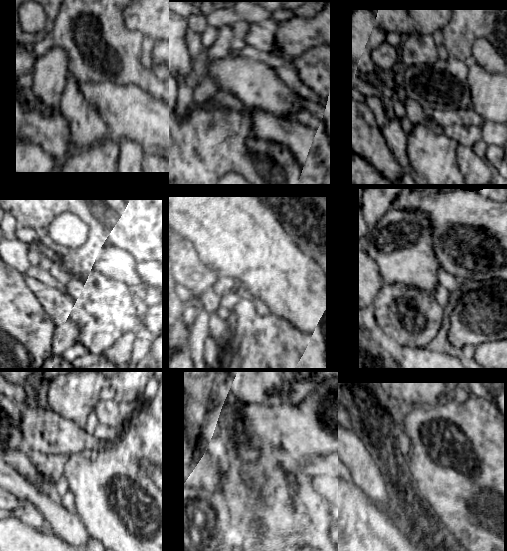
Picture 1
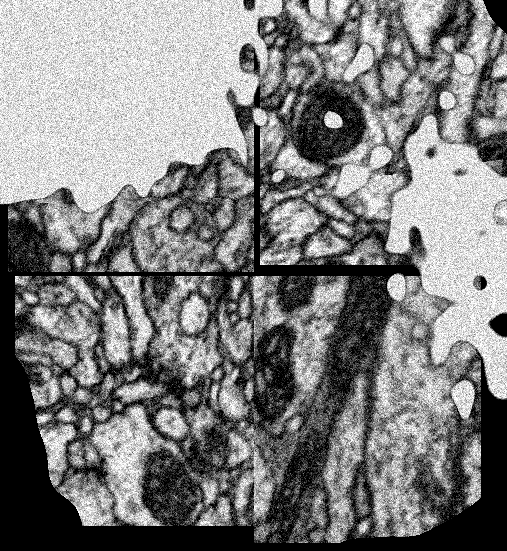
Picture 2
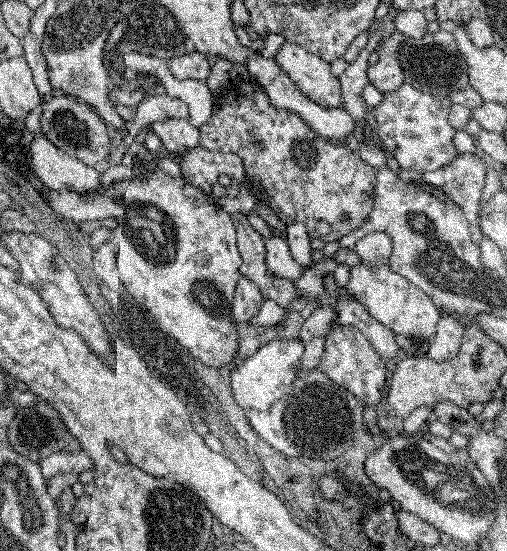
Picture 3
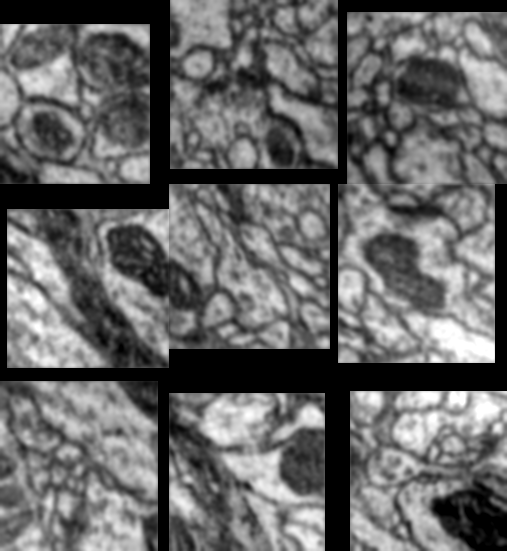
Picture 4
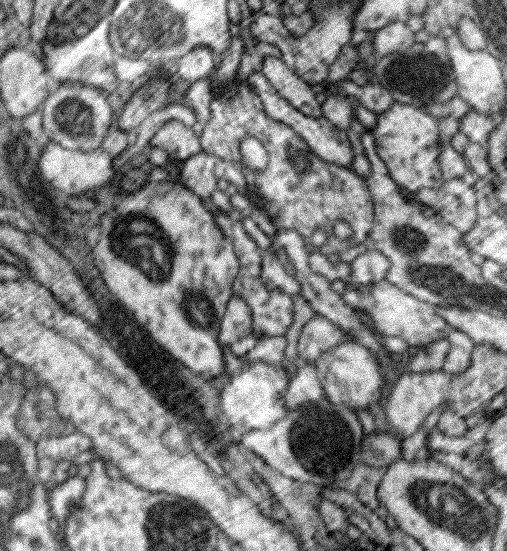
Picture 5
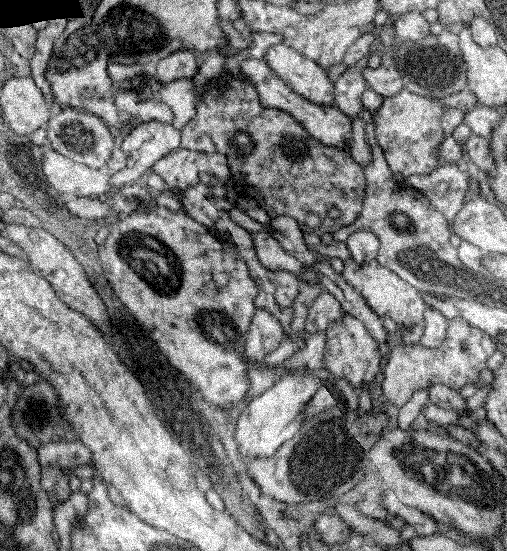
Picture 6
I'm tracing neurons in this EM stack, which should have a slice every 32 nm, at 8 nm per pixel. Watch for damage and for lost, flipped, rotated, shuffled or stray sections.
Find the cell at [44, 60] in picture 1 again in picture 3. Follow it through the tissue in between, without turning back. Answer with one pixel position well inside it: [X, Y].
[375, 249]

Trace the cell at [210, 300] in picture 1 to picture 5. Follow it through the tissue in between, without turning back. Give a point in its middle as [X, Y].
[60, 477]

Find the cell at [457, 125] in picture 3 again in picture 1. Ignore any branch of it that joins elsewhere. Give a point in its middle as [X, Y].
[467, 136]

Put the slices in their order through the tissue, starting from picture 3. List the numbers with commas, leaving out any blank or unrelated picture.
3, 6, 5, 2, 4, 1

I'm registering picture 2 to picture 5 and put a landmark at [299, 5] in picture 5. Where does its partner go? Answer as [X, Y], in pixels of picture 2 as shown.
[43, 361]

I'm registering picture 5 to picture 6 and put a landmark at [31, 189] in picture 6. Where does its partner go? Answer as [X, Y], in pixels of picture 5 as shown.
[22, 187]

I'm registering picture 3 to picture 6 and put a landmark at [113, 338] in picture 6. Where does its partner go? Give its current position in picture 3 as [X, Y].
[106, 350]

